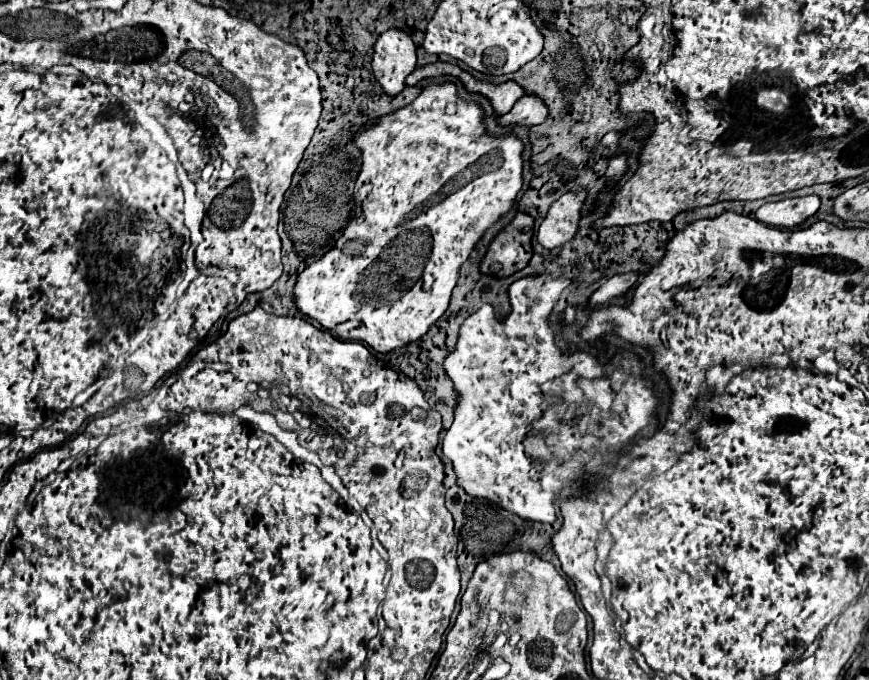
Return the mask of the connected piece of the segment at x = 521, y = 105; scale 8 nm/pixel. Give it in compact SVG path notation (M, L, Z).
M523 95L509 113L505 113L499 123L501 125L513 125L513 123L519 123L519 125L539 125L547 119L549 115L549 109L545 105L545 101L537 95Z

